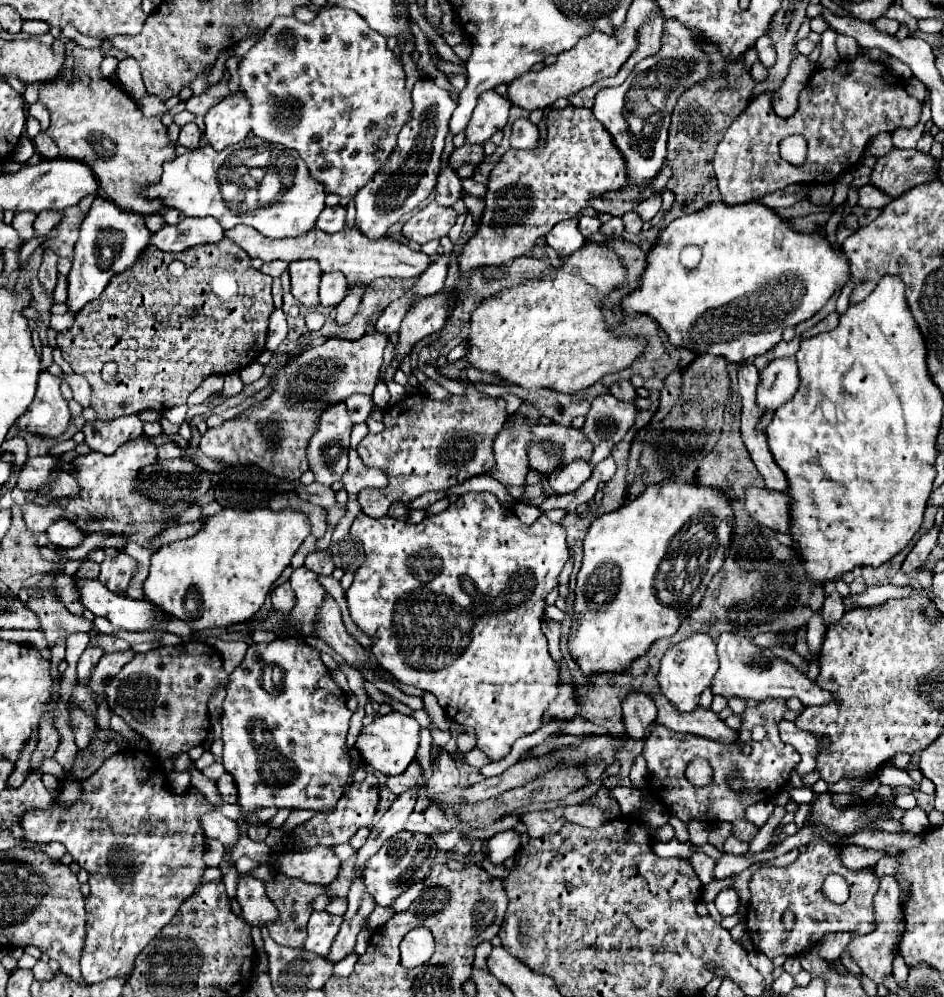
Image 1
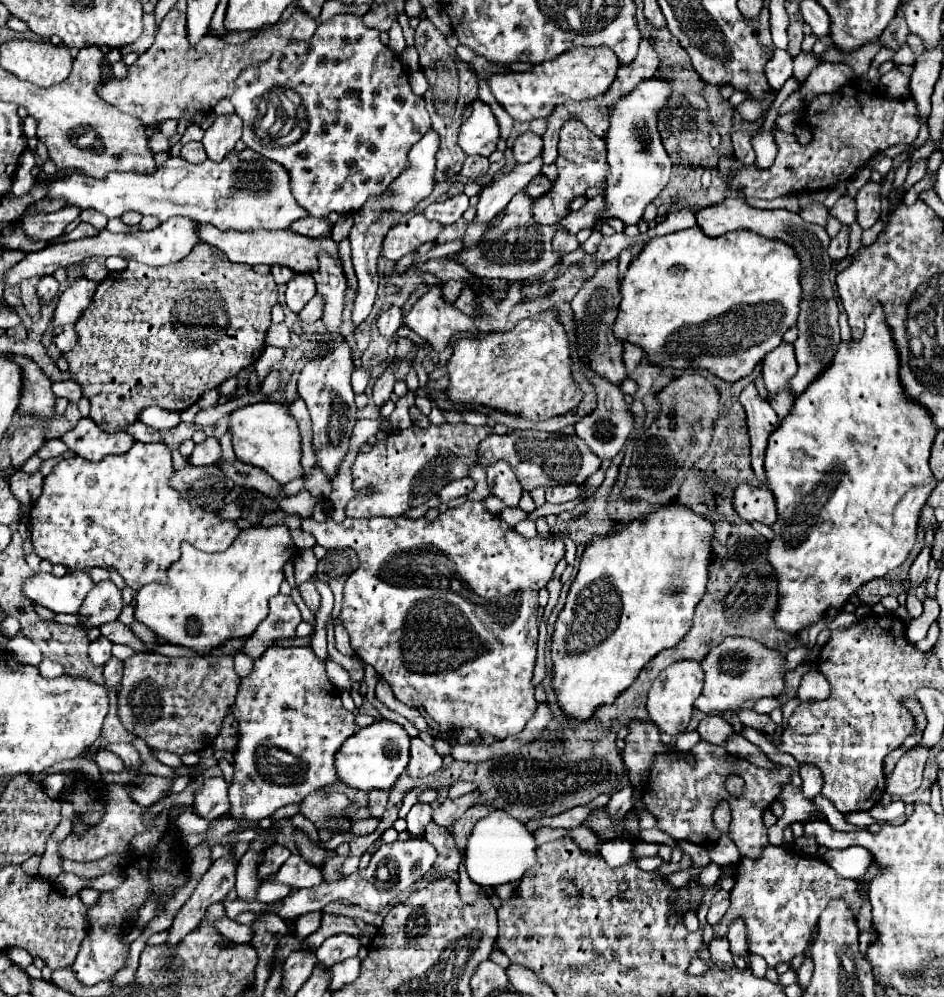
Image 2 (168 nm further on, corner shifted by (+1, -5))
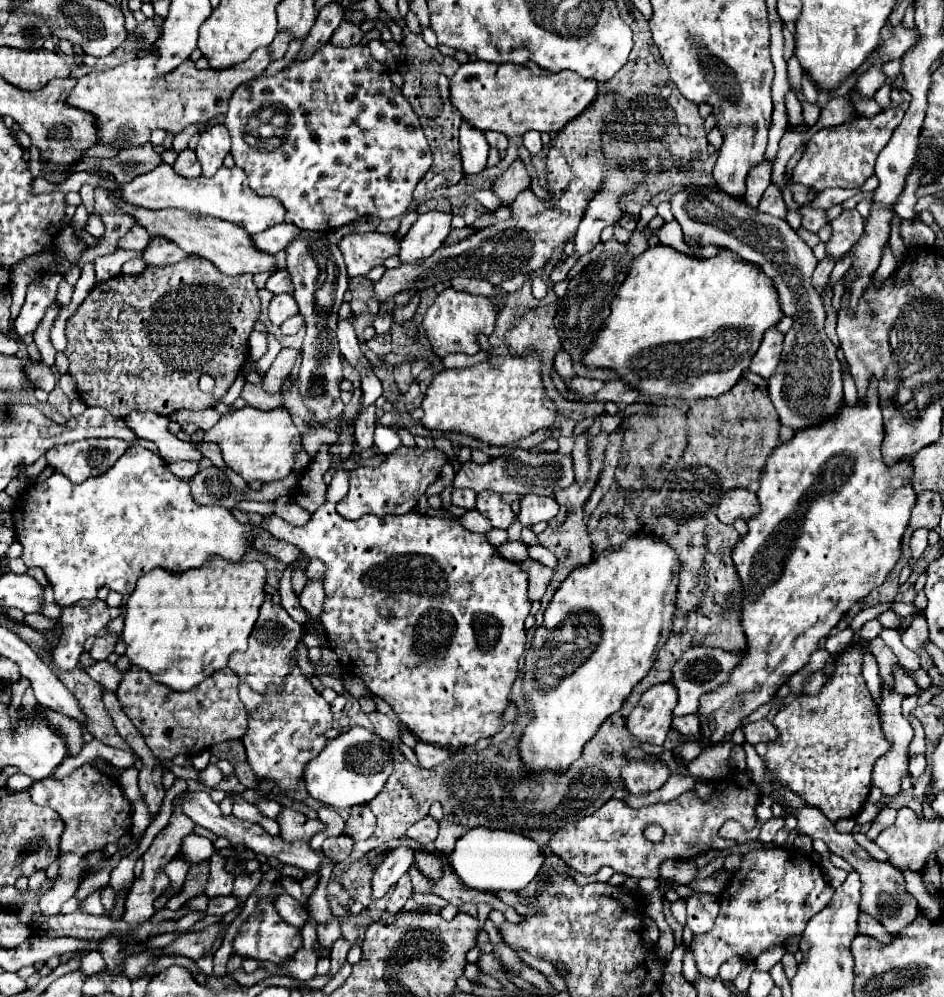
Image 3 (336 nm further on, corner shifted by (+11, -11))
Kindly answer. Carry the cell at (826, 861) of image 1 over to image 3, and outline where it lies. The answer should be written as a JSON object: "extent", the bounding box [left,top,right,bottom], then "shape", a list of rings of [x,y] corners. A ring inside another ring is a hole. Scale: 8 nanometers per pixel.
{"extent":[690,847,834,977],"shape":[[[780,847],[746,853],[742,859],[742,867],[732,875],[730,885],[724,889],[720,897],[720,913],[714,921],[714,927],[704,935],[694,935],[692,939],[690,951],[694,953],[694,963],[700,975],[718,977],[720,965],[730,957],[744,957],[754,961],[768,947],[780,945],[790,937],[798,937],[800,931],[804,931],[808,919],[818,911],[822,911],[830,903],[832,895],[834,889],[824,881],[821,868],[798,853]]]}

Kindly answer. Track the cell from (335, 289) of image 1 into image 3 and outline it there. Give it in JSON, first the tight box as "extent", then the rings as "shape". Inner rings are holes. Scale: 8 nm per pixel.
{"extent":[280,315,304,335],"shape":[[[294,315],[292,319],[288,319],[288,321],[284,321],[284,323],[280,325],[280,329],[282,329],[282,333],[284,333],[284,335],[296,335],[296,333],[300,331],[300,327],[302,327],[302,323],[304,323],[304,319],[302,319],[302,315]]]}

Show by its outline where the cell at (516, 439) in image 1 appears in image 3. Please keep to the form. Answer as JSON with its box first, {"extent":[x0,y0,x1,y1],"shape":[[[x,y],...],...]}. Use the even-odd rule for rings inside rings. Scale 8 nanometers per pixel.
{"extent":[476,491,516,529],"shape":[[[484,491],[484,495],[478,495],[476,509],[486,519],[490,519],[492,527],[496,527],[496,529],[508,529],[514,523],[514,519],[516,519],[516,515],[510,509],[510,505],[506,505],[500,499],[500,495],[488,495],[488,491]]]}

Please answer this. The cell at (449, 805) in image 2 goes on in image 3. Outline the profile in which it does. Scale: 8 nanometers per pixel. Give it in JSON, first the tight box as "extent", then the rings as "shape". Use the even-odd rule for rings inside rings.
{"extent":[404,815,438,845],"shape":[[[428,815],[426,819],[420,819],[418,823],[414,823],[414,825],[404,833],[406,839],[414,839],[414,841],[418,841],[418,843],[422,843],[422,845],[434,841],[436,835],[438,835],[438,823],[436,823],[430,815]]]}

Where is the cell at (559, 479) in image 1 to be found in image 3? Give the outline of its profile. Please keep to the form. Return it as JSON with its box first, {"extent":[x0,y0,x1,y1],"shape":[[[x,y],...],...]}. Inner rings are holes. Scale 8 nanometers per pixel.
{"extent":[518,495,558,527],"shape":[[[524,495],[520,501],[518,519],[524,527],[530,527],[540,521],[550,521],[558,513],[558,503],[552,497],[544,495]]]}

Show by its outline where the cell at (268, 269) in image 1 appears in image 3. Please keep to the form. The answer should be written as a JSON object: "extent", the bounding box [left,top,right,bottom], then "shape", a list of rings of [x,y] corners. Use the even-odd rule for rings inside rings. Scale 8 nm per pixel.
{"extent":[266,269,294,295],"shape":[[[278,269],[270,275],[268,283],[266,283],[266,289],[272,293],[272,295],[280,295],[280,293],[292,293],[294,287],[292,287],[292,281],[290,281],[290,275],[286,269]]]}

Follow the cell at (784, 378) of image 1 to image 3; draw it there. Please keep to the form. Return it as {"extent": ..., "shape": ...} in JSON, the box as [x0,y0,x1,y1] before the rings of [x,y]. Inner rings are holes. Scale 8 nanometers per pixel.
{"extent":[750,327,784,379],"shape":[[[770,327],[764,333],[764,339],[760,343],[760,349],[756,351],[756,355],[752,357],[750,369],[764,377],[770,379],[772,371],[776,369],[776,363],[780,361],[780,353],[782,353],[782,343],[784,343],[784,333],[778,331],[778,327]]]}

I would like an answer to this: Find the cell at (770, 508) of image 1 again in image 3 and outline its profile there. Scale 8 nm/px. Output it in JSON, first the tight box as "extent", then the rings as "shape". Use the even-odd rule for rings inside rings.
{"extent":[718,487,760,523],"shape":[[[738,487],[724,493],[722,503],[718,505],[718,519],[722,523],[734,523],[736,519],[748,521],[756,511],[760,511],[756,493]]]}

